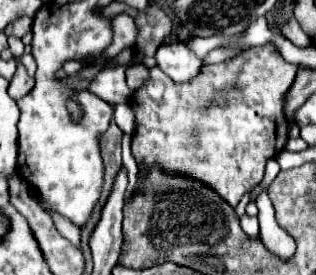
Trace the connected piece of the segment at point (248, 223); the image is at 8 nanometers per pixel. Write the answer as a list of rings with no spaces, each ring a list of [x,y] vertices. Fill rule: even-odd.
[[[243,214],[241,216],[241,228],[251,236],[255,238],[257,232],[259,232],[259,222],[257,222],[257,216],[249,216],[249,214]]]

